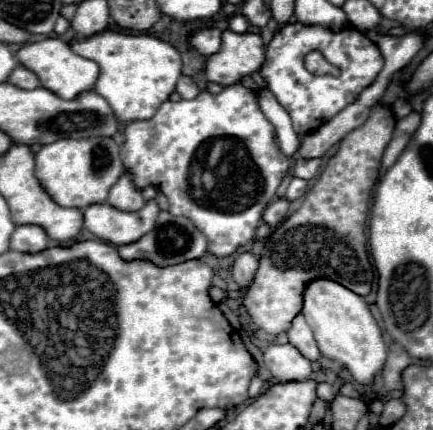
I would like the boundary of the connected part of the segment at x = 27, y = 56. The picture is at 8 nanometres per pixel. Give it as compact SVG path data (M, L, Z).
M45 38L41 42L27 44L17 52L17 58L19 58L19 64L23 64L25 68L33 70L39 76L41 84L47 90L55 92L59 98L65 98L65 100L73 100L73 98L77 98L77 94L81 94L85 90L93 90L95 82L99 78L99 66L95 62L75 54L71 50L71 46L67 42L63 42L61 38Z

